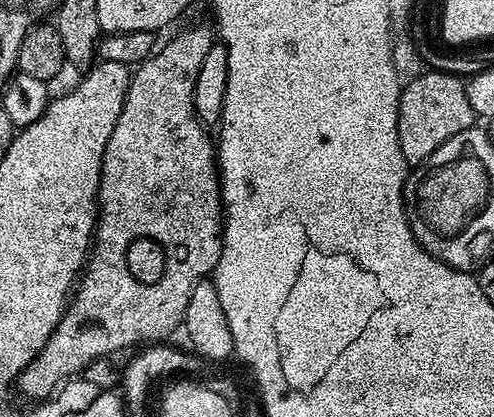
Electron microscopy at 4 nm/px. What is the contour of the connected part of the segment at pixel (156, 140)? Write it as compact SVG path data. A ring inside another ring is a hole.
M208 25L208 26L209 26L209 27L207 27L207 26L191 26L191 27L189 27L189 28L188 28L188 30L183 30L183 31L181 31L181 32L180 32L180 34L179 34L179 35L177 35L177 36L176 36L176 38L171 38L171 39L169 39L169 40L168 40L168 42L167 42L167 39L166 39L166 41L164 41L164 42L163 42L163 43L162 43L162 45L160 45L160 48L159 48L159 50L158 50L158 52L157 52L157 53L156 53L156 54L155 54L155 55L153 55L153 57L152 57L152 58L150 58L150 59L149 59L149 60L145 60L145 61L144 61L144 62L140 62L140 63L139 63L139 65L138 65L138 66L136 66L136 67L134 67L134 70L133 70L133 73L132 73L132 76L131 76L131 83L130 83L130 84L129 84L129 92L128 92L128 93L127 93L127 95L126 95L126 96L125 96L125 104L124 104L124 105L123 105L123 111L122 111L122 112L121 112L121 116L117 116L117 124L113 124L113 136L109 136L109 144L105 144L105 156L104 156L104 157L103 157L103 163L102 163L102 164L101 164L101 180L100 180L100 181L99 181L99 196L98 196L98 200L99 200L99 212L98 212L98 215L97 215L97 221L96 221L96 224L95 224L95 237L94 237L94 239L93 239L93 245L92 245L92 247L91 247L91 249L90 249L90 251L89 251L89 253L88 253L88 256L87 256L87 264L86 264L86 267L85 267L85 269L84 269L84 271L83 271L83 273L82 273L82 274L80 274L80 276L79 276L79 281L78 281L78 283L77 283L77 285L76 285L76 287L75 287L75 289L74 289L74 291L73 291L73 293L72 293L72 295L71 295L71 297L70 297L70 299L69 299L69 301L68 301L68 304L67 304L67 311L66 311L66 312L65 312L65 313L63 313L63 318L62 318L62 320L61 320L61 321L59 321L59 323L58 323L58 324L57 324L57 328L56 328L56 329L55 329L55 331L54 331L54 332L53 332L53 336L49 336L49 340L48 340L48 341L47 341L47 342L46 342L46 344L45 344L45 345L44 345L44 346L42 346L42 348L41 348L41 349L39 349L39 355L37 355L37 356L36 356L36 358L34 358L34 360L32 360L32 362L30 362L30 363L29 363L29 364L28 364L28 366L27 366L27 367L26 367L26 368L24 368L24 369L23 369L23 370L22 370L22 372L20 372L20 373L19 373L19 380L18 380L18 383L17 383L17 390L20 390L20 392L21 392L21 393L23 393L23 394L24 394L24 396L25 396L25 397L27 397L27 398L35 398L35 399L31 399L31 400L47 400L47 399L50 399L50 398L51 398L51 397L52 397L52 395L54 395L54 394L55 394L55 393L56 393L56 391L58 391L58 389L59 389L59 387L60 387L60 386L62 386L62 385L64 385L64 383L66 383L66 382L67 382L67 381L68 381L68 380L71 380L71 379L74 379L74 378L75 378L75 377L76 377L76 376L79 376L79 375L82 375L82 374L79 374L79 373L81 373L81 372L82 372L82 370L83 370L83 369L85 369L85 368L86 368L86 366L87 366L87 365L89 365L89 364L90 364L90 362L95 362L95 361L97 361L97 360L98 360L98 358L103 358L103 357L105 357L105 356L106 356L106 354L115 354L115 353L117 353L117 352L118 352L118 350L123 350L123 349L125 349L125 348L126 348L126 346L135 346L135 345L137 345L137 344L138 344L138 342L143 342L143 343L141 343L141 344L159 344L159 343L162 343L162 342L163 342L163 341L164 341L164 340L167 340L167 339L170 339L170 338L167 338L167 337L169 337L169 336L170 336L170 334L171 334L171 333L173 333L173 332L174 332L174 330L175 330L175 329L176 329L176 330L177 330L177 331L178 331L178 330L179 330L179 329L180 329L180 327L182 327L182 325L183 325L183 317L184 317L184 316L185 316L185 308L186 308L186 307L187 307L187 305L188 305L188 304L189 304L189 292L193 292L193 288L194 288L194 287L195 287L195 285L196 285L196 284L198 284L198 283L199 283L199 282L202 282L202 281L204 281L204 279L206 279L206 278L207 278L207 277L208 277L208 275L210 275L210 274L211 274L211 273L212 273L212 271L214 271L214 269L215 269L215 265L216 265L216 264L217 264L217 260L218 260L218 259L219 259L219 257L220 257L220 256L221 256L221 248L222 248L222 247L223 247L223 191L222 191L222 189L221 189L221 187L220 187L220 184L219 184L219 167L218 167L218 165L217 165L217 146L216 146L216 143L215 143L215 142L214 142L214 141L213 141L213 138L212 138L212 135L211 135L211 138L210 138L210 136L209 136L209 135L207 135L207 130L208 130L208 127L207 127L207 126L206 126L206 125L204 125L204 123L202 123L202 122L200 122L200 121L199 121L199 119L198 119L198 118L196 118L196 117L195 117L195 105L194 105L194 104L193 104L193 88L194 88L194 87L195 87L195 85L196 85L196 84L197 84L197 72L201 72L201 63L203 63L203 61L205 61L205 56L206 56L206 55L207 55L207 53L208 53L208 52L209 52L209 48L210 48L210 47L211 47L211 46L212 46L212 45L213 45L213 30L212 30L212 27L211 27L211 26L210 26L210 25ZM142 238L148 238L148 240L149 240L149 241L151 241L151 242L139 242L139 241L141 241L141 240L142 240ZM134 242L139 242L139 243L137 243L137 244L136 244L136 246L135 246L135 251L133 251L133 252L132 252L132 254L127 254L127 253L129 253L129 252L130 252L130 250L131 250L131 245L133 245L133 244L134 244Z

